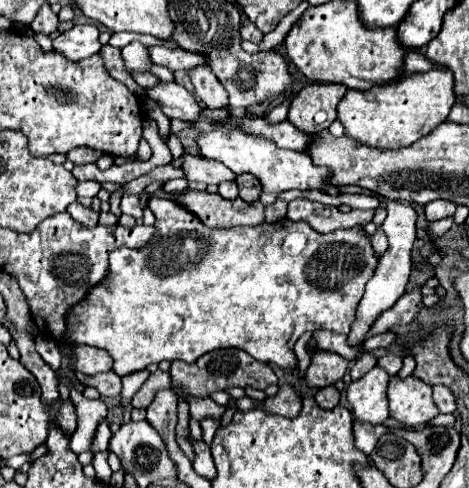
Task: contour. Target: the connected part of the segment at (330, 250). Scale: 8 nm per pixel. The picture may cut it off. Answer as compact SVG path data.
M150 198L148 200L150 210L156 216L156 232L152 236L152 240L148 240L148 244L144 244L138 250L128 250L128 248L118 248L114 252L110 252L110 270L108 276L96 284L88 296L84 296L84 300L80 300L78 304L74 304L72 308L68 308L66 312L66 324L68 324L68 334L66 344L58 344L62 356L70 358L70 368L76 370L76 346L94 346L94 348L102 348L112 356L112 372L116 372L120 378L128 376L132 372L140 372L150 364L158 364L162 360L184 360L184 362L196 362L202 354L218 350L218 348L240 348L246 350L252 358L256 358L258 362L266 362L266 364L278 364L280 368L296 368L296 356L294 356L294 342L306 332L306 330L332 330L332 332L340 332L340 334L348 334L350 326L354 322L354 312L356 306L360 302L360 296L364 294L364 286L368 282L368 278L372 276L372 272L376 270L378 258L372 252L370 240L366 234L362 234L362 230L350 228L350 230L334 230L330 234L318 234L316 230L312 230L306 222L292 222L292 220L280 220L276 224L260 224L254 228L248 226L236 226L236 228L228 228L228 230L214 230L204 226L200 220L196 220L194 214L190 214L188 210L184 210L182 206L178 206L176 202L172 204L172 200L166 198Z

